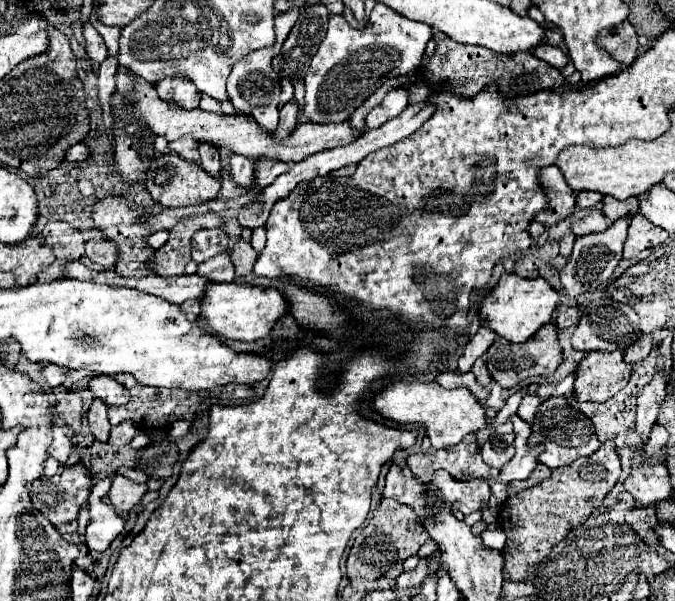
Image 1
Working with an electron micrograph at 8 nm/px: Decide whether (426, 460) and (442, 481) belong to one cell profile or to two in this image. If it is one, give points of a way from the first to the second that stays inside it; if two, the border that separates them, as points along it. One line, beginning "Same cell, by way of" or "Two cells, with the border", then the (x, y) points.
Two cells, with the border (427, 485), (431, 482), (435, 471), (445, 470), (455, 479), (460, 479), (461, 481), (468, 481), (479, 477), (486, 479), (489, 482), (492, 496)

